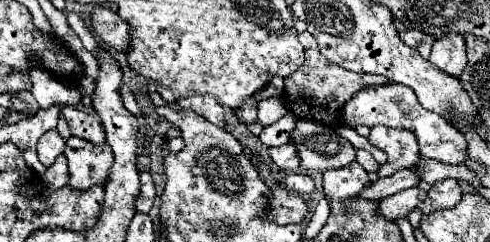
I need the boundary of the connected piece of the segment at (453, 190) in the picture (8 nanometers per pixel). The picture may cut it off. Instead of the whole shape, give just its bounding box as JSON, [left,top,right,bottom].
[418,179,462,215]

